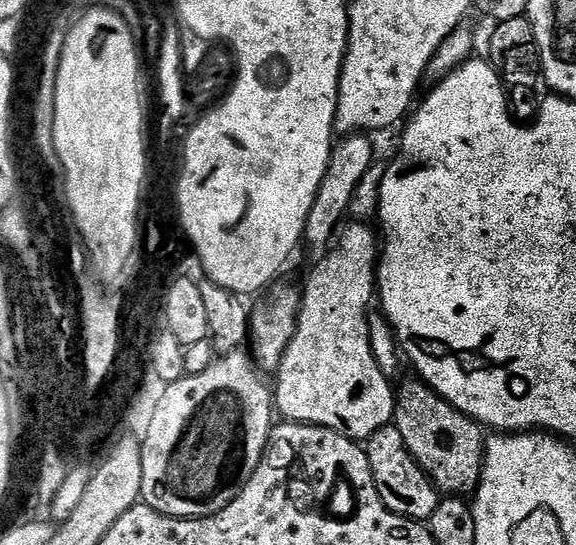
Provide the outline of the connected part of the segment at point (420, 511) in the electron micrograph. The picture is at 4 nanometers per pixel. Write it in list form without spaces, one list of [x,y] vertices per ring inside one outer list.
[[[393,424],[375,430],[375,434],[369,436],[365,453],[371,462],[371,474],[375,478],[379,498],[383,498],[387,510],[418,522],[428,521],[429,516],[435,514],[439,503],[438,489],[433,487],[432,480],[415,462],[407,450],[407,442],[403,442],[403,434],[399,434]]]

